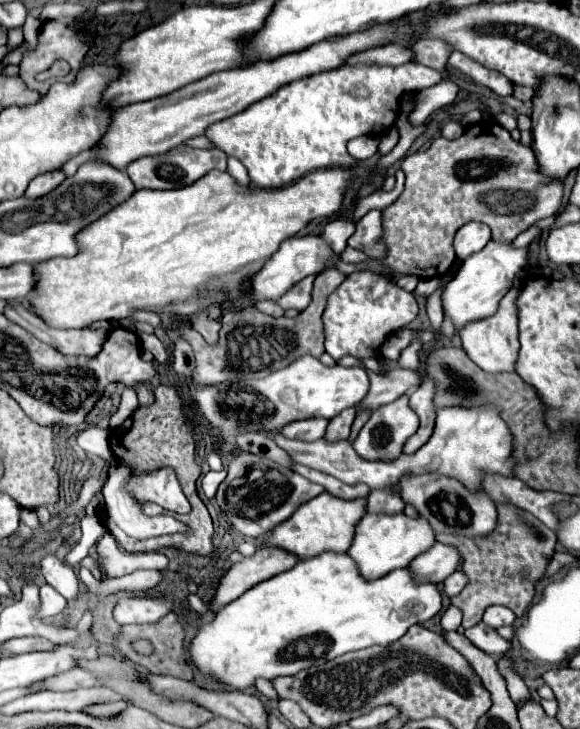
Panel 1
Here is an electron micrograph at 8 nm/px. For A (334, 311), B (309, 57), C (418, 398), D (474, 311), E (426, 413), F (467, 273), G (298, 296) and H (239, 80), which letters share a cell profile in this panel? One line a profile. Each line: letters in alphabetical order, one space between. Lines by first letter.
A
B H
C E
D F
G

